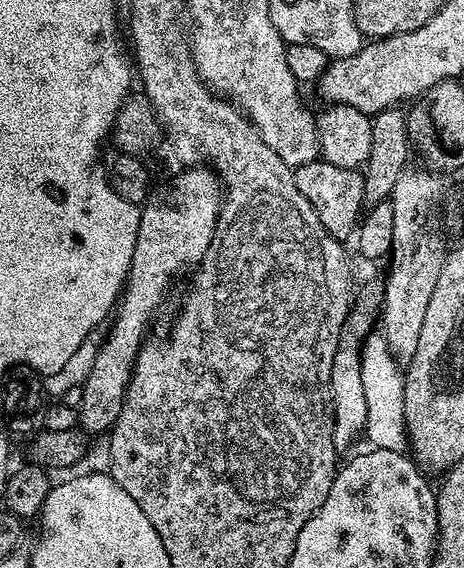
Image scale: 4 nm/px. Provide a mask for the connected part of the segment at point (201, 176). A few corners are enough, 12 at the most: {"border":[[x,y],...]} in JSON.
{"border":[[180,171],[139,211],[137,244],[82,383],[77,426],[115,425],[171,281],[213,240],[221,183]]}

